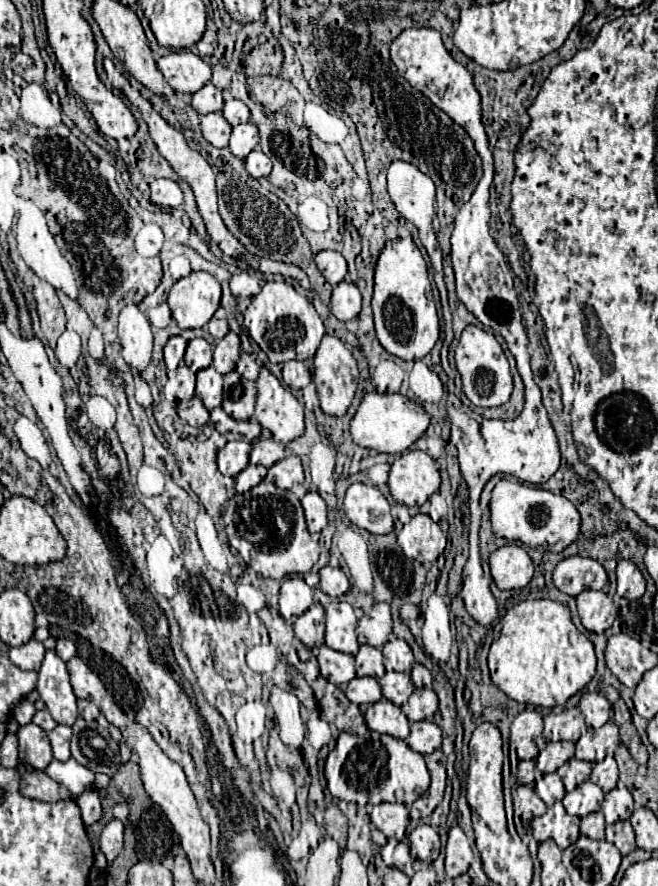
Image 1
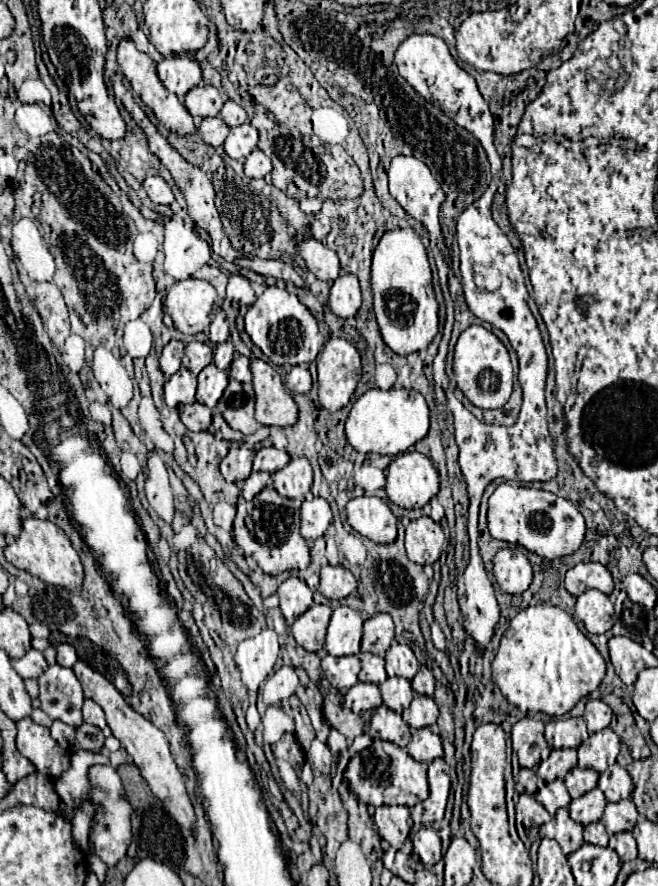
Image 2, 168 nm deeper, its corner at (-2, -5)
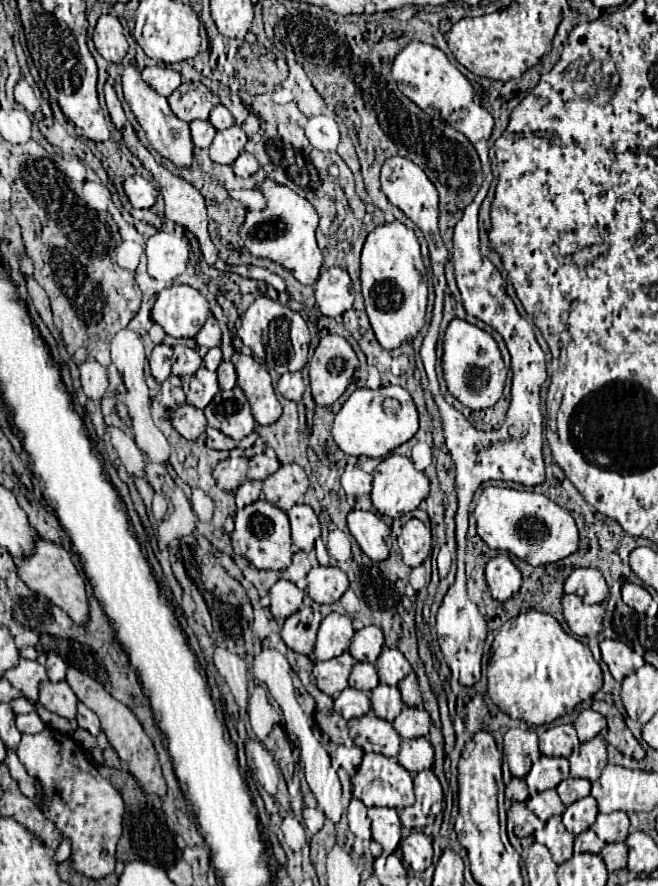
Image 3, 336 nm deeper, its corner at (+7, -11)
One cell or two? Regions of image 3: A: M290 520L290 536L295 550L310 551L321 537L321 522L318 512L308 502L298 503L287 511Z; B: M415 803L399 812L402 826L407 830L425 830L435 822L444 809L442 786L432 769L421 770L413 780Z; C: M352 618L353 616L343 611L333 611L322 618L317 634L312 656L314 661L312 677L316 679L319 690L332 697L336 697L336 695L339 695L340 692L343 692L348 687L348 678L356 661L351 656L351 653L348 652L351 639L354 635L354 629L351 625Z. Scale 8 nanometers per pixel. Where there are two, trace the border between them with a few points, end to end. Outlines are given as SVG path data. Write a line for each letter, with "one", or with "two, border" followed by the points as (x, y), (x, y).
A: one
B: one
C: two, border (347, 651), (345, 650), (329, 659), (314, 661)

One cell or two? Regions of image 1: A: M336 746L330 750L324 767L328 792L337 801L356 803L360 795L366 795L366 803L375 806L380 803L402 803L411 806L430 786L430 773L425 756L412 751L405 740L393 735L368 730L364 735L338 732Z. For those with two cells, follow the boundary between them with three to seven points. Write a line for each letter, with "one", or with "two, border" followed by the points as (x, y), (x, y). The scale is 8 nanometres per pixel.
A: one

